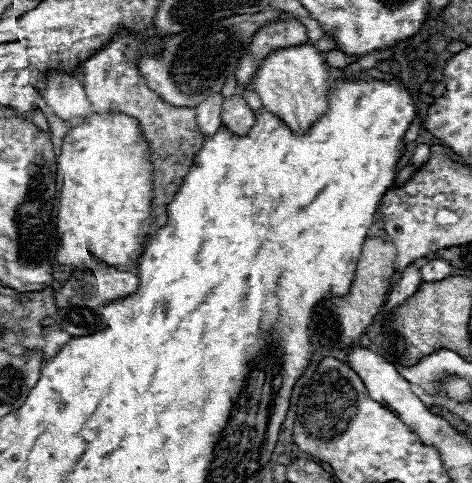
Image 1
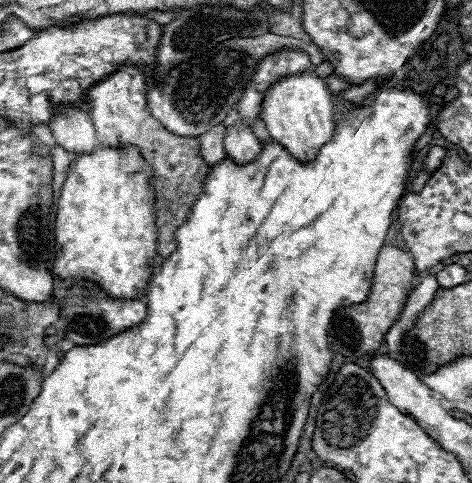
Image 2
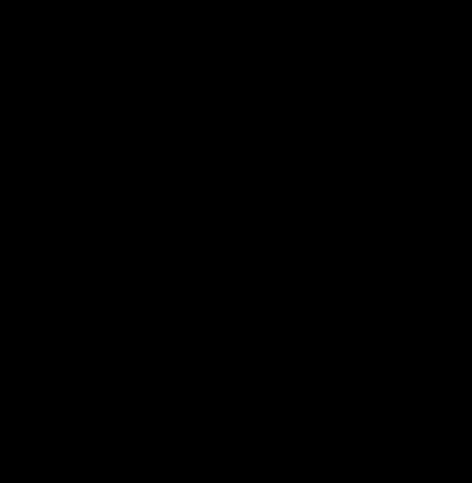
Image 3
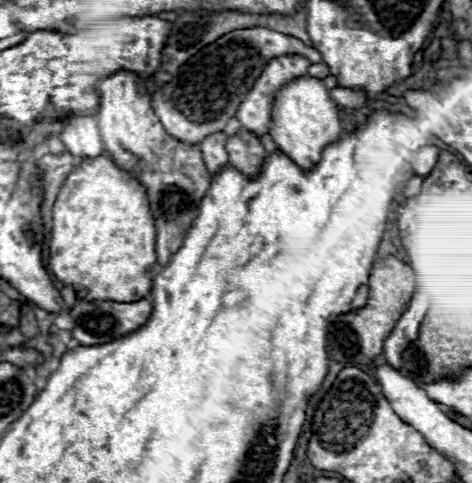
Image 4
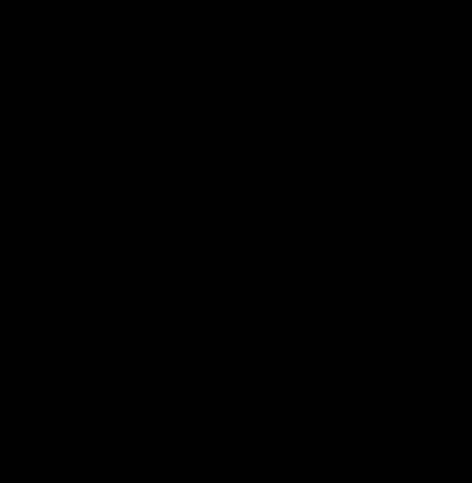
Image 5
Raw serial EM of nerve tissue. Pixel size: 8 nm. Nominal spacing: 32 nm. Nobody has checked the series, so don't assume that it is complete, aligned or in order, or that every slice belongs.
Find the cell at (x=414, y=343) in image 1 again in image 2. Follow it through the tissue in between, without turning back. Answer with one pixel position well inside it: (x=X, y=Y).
(x=459, y=323)

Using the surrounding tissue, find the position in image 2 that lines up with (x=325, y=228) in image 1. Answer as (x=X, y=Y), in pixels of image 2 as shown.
(x=343, y=234)

